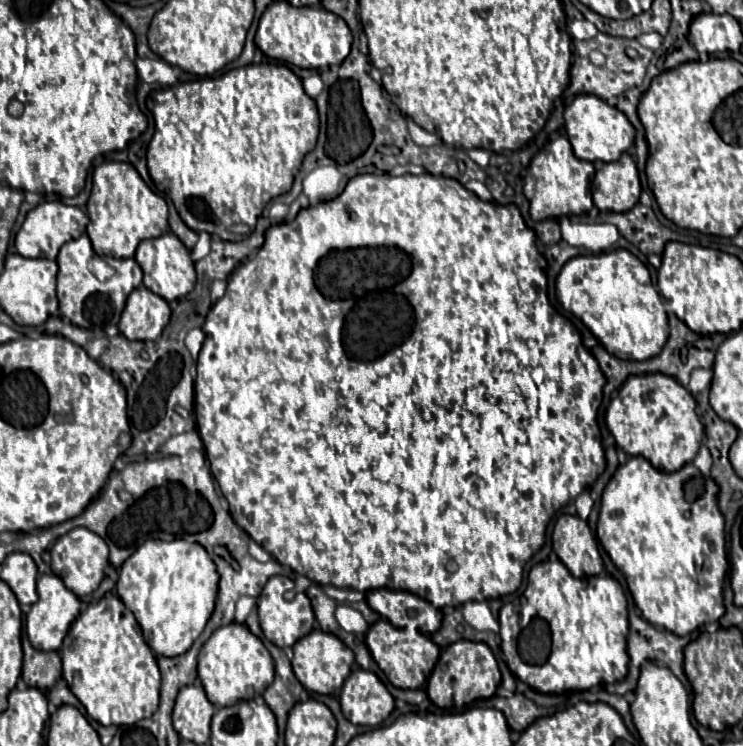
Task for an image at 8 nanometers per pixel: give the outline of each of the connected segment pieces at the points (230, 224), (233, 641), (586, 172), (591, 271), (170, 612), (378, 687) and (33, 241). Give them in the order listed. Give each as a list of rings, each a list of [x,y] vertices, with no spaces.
[[[282,63],[246,65],[246,67],[240,67],[240,69],[232,69],[232,71],[226,71],[222,75],[216,75],[216,77],[202,77],[202,79],[196,79],[196,81],[178,83],[178,85],[172,85],[172,87],[162,87],[162,89],[156,89],[156,91],[152,91],[148,95],[146,105],[152,111],[154,125],[156,125],[154,137],[152,137],[150,145],[148,145],[148,173],[150,173],[152,181],[156,183],[158,189],[162,189],[162,191],[168,193],[168,197],[172,199],[174,207],[178,209],[182,221],[190,229],[194,229],[194,231],[206,231],[206,233],[218,235],[220,239],[226,239],[226,241],[240,241],[248,233],[254,231],[256,221],[262,215],[266,203],[270,199],[274,199],[274,197],[290,191],[292,181],[294,181],[294,175],[300,169],[304,155],[314,149],[316,139],[318,139],[318,111],[316,111],[316,103],[314,103],[314,99],[310,99],[304,93],[302,81],[292,73],[292,69],[286,67],[286,65],[282,65]]]
[[[230,623],[218,627],[202,645],[198,655],[198,679],[210,703],[226,707],[234,701],[248,701],[262,695],[266,685],[274,681],[274,661],[264,643],[246,625]]]
[[[562,135],[544,145],[542,151],[531,160],[524,178],[523,193],[530,203],[530,216],[534,221],[560,215],[580,215],[594,206],[590,181],[594,179],[594,165],[574,157],[570,141]]]
[[[626,249],[570,259],[556,279],[556,291],[562,307],[580,317],[614,357],[644,361],[658,355],[668,339],[666,311],[660,295],[650,285],[650,273]]]
[[[148,539],[122,563],[118,573],[118,595],[136,615],[152,651],[164,657],[186,653],[206,627],[218,593],[220,575],[206,549],[186,539]]]
[[[354,669],[342,685],[340,705],[350,723],[376,727],[392,713],[394,697],[372,671]]]
[[[46,201],[36,205],[32,211],[28,211],[20,231],[16,233],[16,249],[22,257],[40,257],[40,259],[50,259],[54,261],[60,247],[70,241],[78,239],[88,225],[88,217],[80,207],[74,205],[64,205],[62,201]]]

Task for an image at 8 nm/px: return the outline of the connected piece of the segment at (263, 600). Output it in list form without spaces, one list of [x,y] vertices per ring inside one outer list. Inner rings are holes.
[[[276,575],[270,577],[270,581],[264,585],[260,597],[257,598],[257,614],[260,615],[260,627],[266,635],[266,639],[274,641],[278,647],[292,647],[300,637],[312,631],[314,627],[314,611],[310,605],[310,599],[304,591],[296,589],[296,583],[288,577]],[[288,593],[294,593],[292,599],[286,599]]]

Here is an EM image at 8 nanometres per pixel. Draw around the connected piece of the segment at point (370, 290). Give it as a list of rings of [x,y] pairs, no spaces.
[[[430,173],[422,175],[356,175],[348,181],[342,195],[332,201],[318,203],[314,207],[300,209],[294,221],[274,225],[266,231],[266,241],[256,253],[254,259],[244,261],[238,269],[232,271],[228,277],[228,287],[222,299],[218,299],[210,313],[206,315],[202,327],[206,339],[202,343],[198,363],[196,363],[196,381],[194,381],[194,413],[198,423],[198,433],[204,443],[204,451],[210,463],[210,471],[218,481],[218,487],[226,501],[230,503],[230,515],[234,521],[258,543],[262,545],[276,561],[292,567],[296,573],[306,575],[310,581],[320,585],[334,585],[334,587],[350,587],[358,591],[370,589],[406,589],[434,607],[458,607],[466,601],[488,601],[508,593],[514,593],[523,581],[524,563],[544,545],[546,525],[552,513],[566,505],[570,499],[580,495],[584,489],[592,487],[596,479],[604,473],[604,447],[600,437],[600,427],[596,421],[596,413],[602,401],[602,387],[606,383],[604,373],[600,371],[598,361],[594,355],[582,345],[580,333],[574,325],[558,315],[546,295],[546,259],[538,251],[536,235],[532,229],[526,227],[520,211],[516,205],[498,205],[494,201],[482,201],[472,191],[468,191],[460,181],[450,177],[436,177]]]

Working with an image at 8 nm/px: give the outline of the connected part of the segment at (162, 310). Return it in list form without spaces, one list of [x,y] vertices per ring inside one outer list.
[[[140,285],[138,289],[134,289],[134,293],[130,293],[118,329],[128,339],[154,341],[160,337],[168,321],[170,321],[168,303],[160,295]]]

